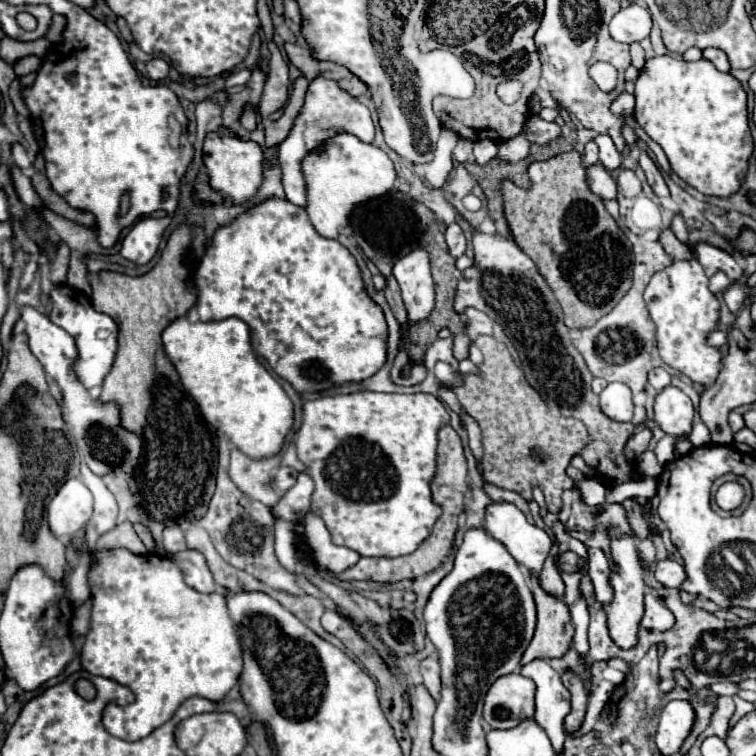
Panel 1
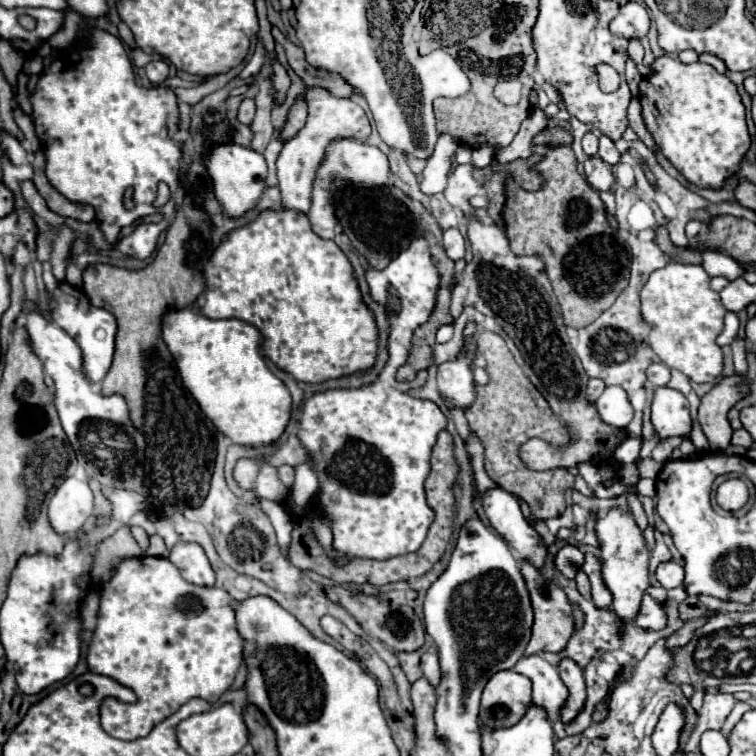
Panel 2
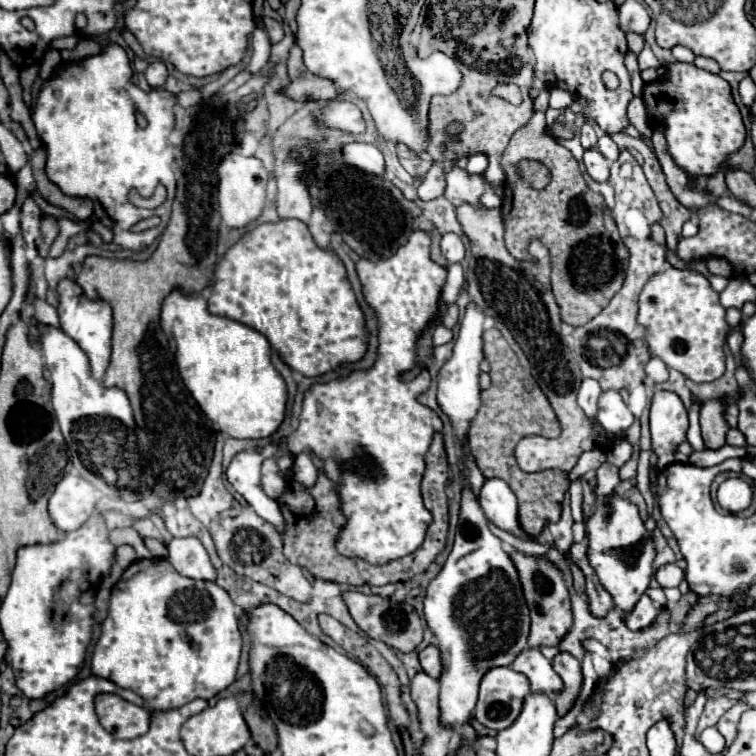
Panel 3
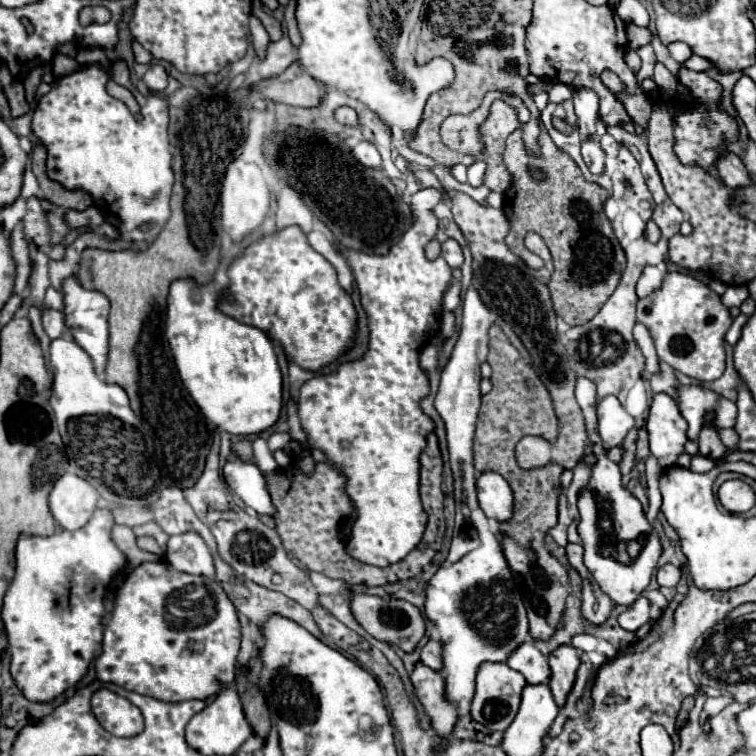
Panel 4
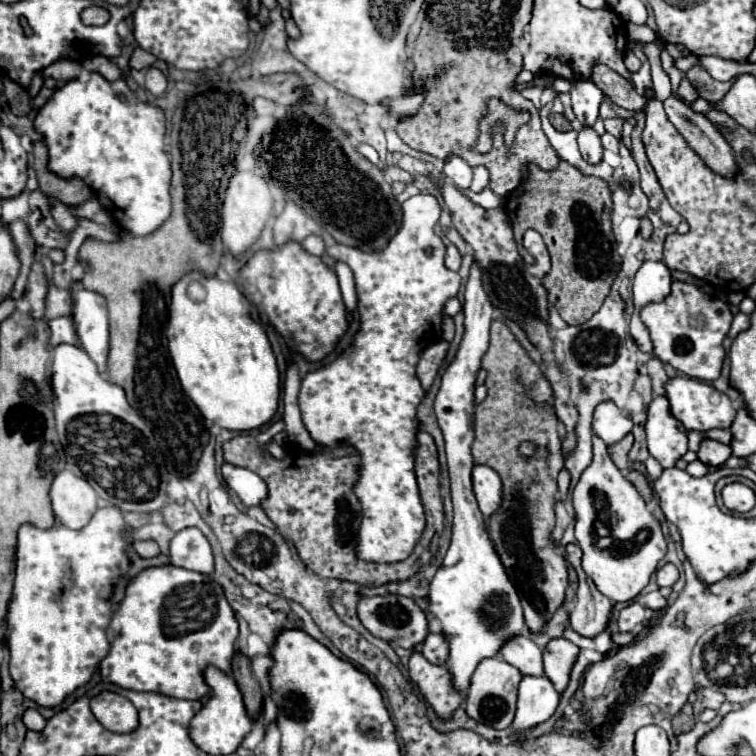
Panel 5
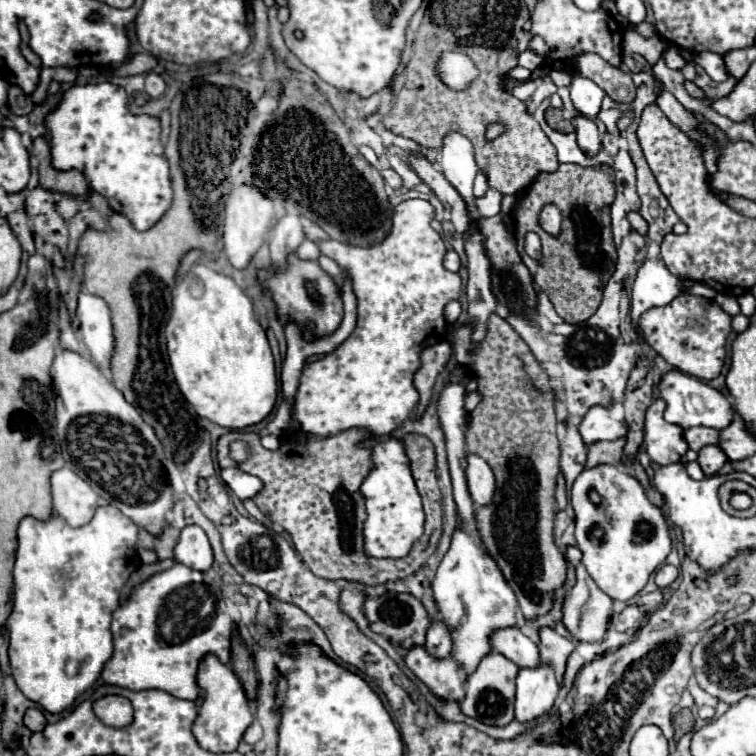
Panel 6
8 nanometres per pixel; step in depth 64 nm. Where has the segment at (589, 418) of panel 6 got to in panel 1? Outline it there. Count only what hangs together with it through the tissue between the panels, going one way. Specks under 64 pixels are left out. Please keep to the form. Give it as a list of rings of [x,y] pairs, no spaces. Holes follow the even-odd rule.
[[[612,382],[600,392],[600,408],[606,416],[618,422],[630,422],[632,420],[632,392],[622,382]]]

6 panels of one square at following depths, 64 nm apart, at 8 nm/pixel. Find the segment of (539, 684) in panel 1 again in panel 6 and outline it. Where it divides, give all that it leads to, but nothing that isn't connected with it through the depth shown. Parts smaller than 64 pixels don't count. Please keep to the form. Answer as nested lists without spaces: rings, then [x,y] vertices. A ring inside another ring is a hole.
[[[504,628],[492,636],[492,650],[512,660],[518,668],[538,668],[540,652],[538,646],[524,636],[518,628]]]

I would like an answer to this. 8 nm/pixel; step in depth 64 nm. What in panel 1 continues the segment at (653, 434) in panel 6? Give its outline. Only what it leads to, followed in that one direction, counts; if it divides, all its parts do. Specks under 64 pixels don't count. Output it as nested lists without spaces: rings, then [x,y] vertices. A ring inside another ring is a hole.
[[[666,386],[656,396],[654,416],[666,434],[688,436],[692,432],[692,418],[694,418],[692,400],[676,386]]]

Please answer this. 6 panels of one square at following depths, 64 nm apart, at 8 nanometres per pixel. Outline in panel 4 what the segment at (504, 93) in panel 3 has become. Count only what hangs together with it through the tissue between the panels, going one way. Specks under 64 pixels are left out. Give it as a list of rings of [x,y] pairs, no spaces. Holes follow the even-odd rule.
[[[490,91],[484,97],[482,106],[468,114],[468,116],[450,116],[444,120],[440,136],[446,146],[458,150],[458,152],[470,152],[470,154],[480,154],[483,152],[483,142],[479,134],[480,124],[488,117],[490,113],[490,104],[495,99],[502,99],[512,107],[518,109],[517,112],[522,116],[519,119],[522,124],[530,120],[530,112],[520,98],[514,95]]]

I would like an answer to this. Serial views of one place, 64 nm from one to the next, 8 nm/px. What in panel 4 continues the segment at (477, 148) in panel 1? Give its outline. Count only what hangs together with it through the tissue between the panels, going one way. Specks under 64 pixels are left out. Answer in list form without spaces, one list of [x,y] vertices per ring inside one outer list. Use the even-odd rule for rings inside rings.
[[[476,160],[472,166],[468,166],[468,182],[472,186],[480,186],[482,178],[484,178],[484,170],[486,170],[486,162]]]

